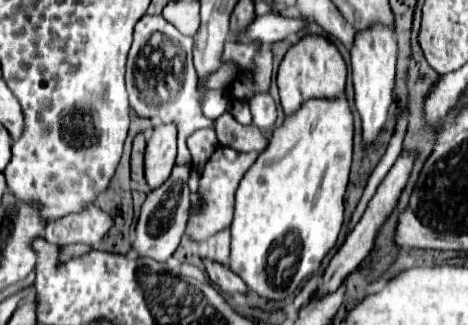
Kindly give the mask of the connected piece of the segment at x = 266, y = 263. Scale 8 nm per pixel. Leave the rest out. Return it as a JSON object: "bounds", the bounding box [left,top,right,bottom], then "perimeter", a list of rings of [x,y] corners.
{"bounds":[229,92,355,300],"perimeter":[[[345,92],[337,98],[307,100],[273,130],[269,146],[259,154],[237,188],[235,218],[231,222],[229,266],[243,278],[249,290],[255,290],[267,300],[283,300],[289,294],[295,294],[303,280],[319,270],[321,260],[335,246],[343,226],[343,196],[353,158],[353,134],[355,124]]]}

